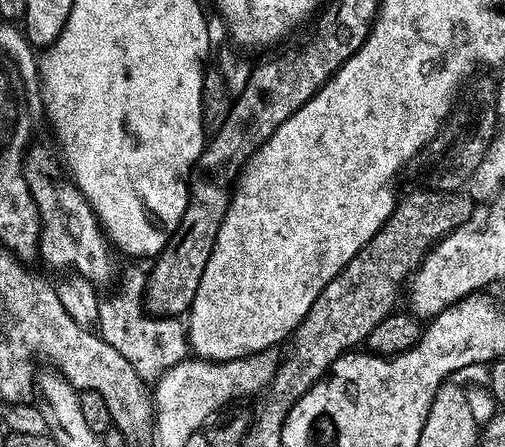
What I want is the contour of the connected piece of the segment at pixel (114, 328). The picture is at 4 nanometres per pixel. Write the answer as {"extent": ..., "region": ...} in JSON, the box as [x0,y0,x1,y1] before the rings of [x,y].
{"extent":[98,266,190,380],"region":[[[130,266],[125,270],[122,282],[116,292],[117,296],[110,302],[107,302],[107,300],[101,301],[98,332],[101,339],[118,350],[140,376],[143,376],[146,380],[152,380],[164,375],[189,357],[190,341],[187,327],[181,319],[148,315],[147,309],[144,307],[145,291],[148,289],[148,273],[149,271],[146,268],[142,269],[138,266]]]}

